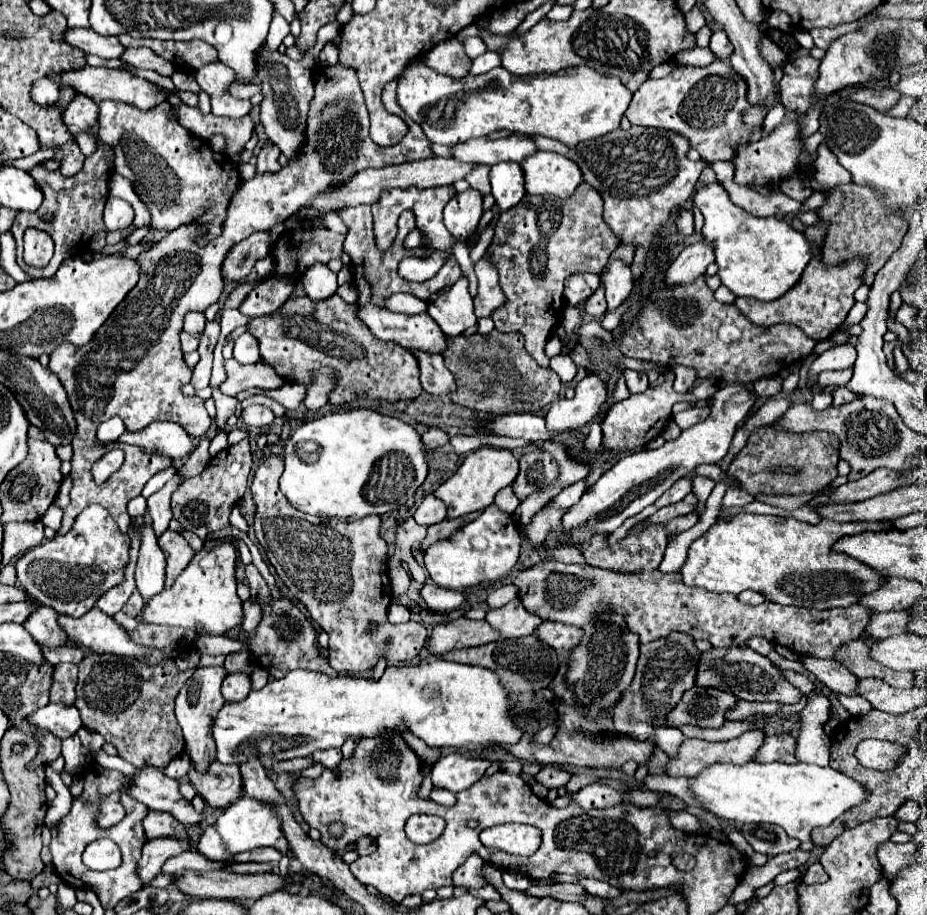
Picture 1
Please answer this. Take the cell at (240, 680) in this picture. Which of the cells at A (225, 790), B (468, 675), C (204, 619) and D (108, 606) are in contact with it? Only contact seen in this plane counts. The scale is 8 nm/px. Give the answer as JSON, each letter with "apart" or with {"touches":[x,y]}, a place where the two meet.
{"A":"apart","B":{"touches":[239,700]},"C":"apart","D":"apart"}

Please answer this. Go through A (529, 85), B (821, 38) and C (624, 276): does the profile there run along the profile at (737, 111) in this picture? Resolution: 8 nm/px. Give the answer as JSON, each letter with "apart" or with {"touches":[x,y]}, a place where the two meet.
{"A":{"touches":[629,104]},"B":"apart","C":"apart"}

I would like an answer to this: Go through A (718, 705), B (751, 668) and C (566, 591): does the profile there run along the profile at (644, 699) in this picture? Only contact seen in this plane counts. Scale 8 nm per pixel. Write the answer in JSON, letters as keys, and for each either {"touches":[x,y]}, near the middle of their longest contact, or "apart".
{"A":{"touches":[679,702]},"B":{"touches":[696,668]},"C":{"touches":[668,636]}}

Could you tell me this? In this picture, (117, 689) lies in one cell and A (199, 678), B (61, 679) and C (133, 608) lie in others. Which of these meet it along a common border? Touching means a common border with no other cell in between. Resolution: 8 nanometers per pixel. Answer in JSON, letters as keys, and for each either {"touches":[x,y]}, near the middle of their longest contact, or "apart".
{"A":{"touches":[181,731]},"B":{"touches":[76,684]},"C":"apart"}

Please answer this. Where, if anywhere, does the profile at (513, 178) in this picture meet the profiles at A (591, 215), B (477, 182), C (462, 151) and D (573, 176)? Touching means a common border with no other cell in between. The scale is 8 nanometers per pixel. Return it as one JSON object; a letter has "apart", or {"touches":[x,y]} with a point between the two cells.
{"A":{"touches":[514,205]},"B":{"touches":[490,180]},"C":{"touches":[505,160]},"D":{"touches":[523,178]}}

